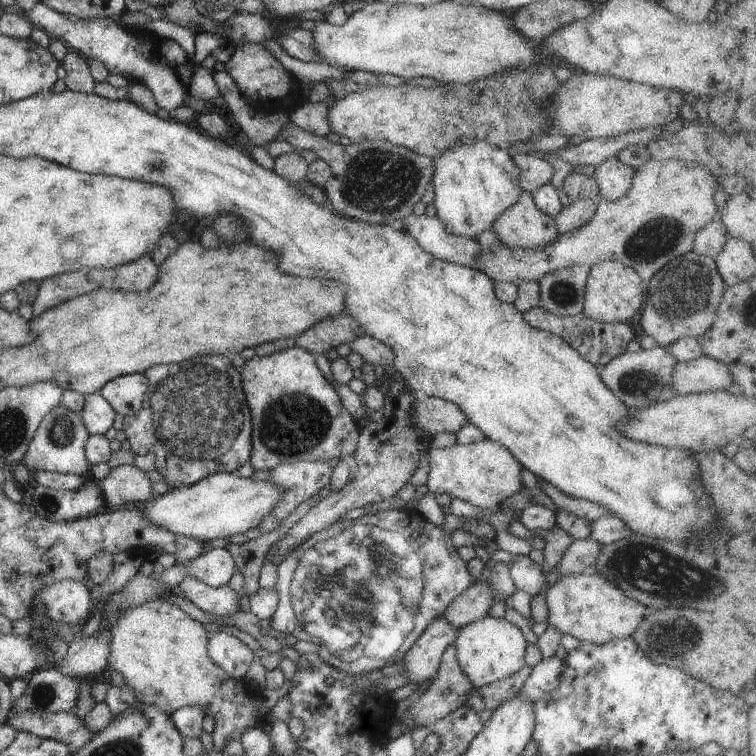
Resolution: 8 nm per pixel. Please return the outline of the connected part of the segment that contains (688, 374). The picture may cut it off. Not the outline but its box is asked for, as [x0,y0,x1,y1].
[672,355,732,395]

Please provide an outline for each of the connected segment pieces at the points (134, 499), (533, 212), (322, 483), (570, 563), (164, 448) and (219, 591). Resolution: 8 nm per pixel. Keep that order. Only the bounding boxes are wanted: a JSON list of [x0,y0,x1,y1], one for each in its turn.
[[98,465,154,506],[491,191,560,250],[268,460,333,520],[555,538,601,576],[123,356,252,488],[180,576,241,616]]

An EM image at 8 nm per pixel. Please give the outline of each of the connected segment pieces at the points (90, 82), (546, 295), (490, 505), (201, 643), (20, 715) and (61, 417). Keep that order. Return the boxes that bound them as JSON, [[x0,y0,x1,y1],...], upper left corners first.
[[61,51,94,95],[538,264,590,317],[426,438,523,511],[107,598,258,752],[6,712,95,753],[22,404,91,476]]

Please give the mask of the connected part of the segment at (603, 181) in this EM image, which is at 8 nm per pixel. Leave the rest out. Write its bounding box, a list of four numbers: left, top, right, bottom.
[593,156,637,202]

